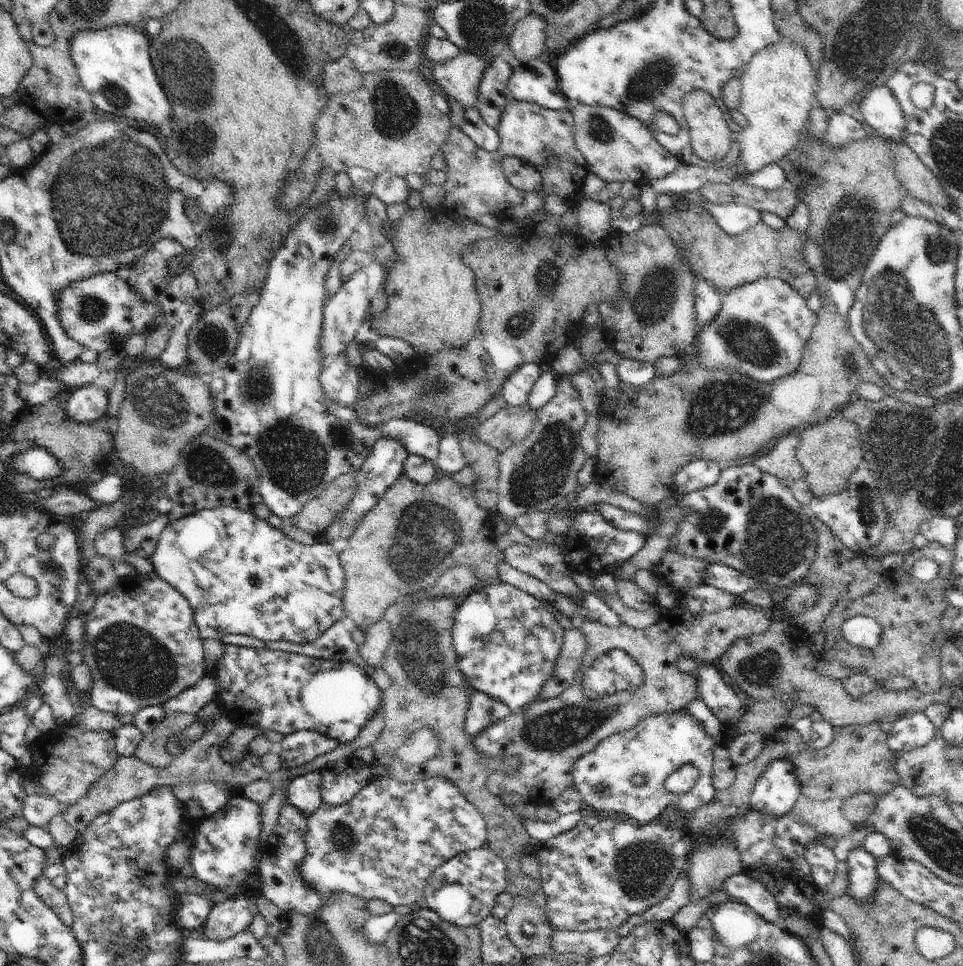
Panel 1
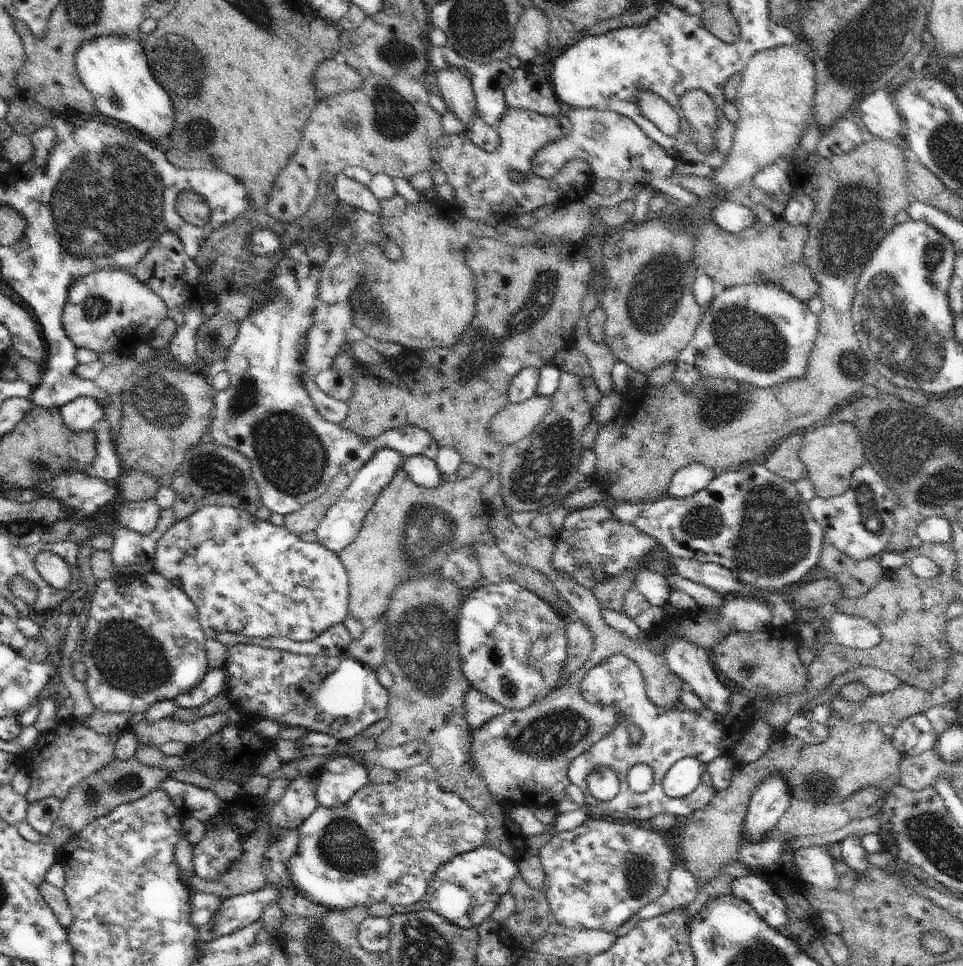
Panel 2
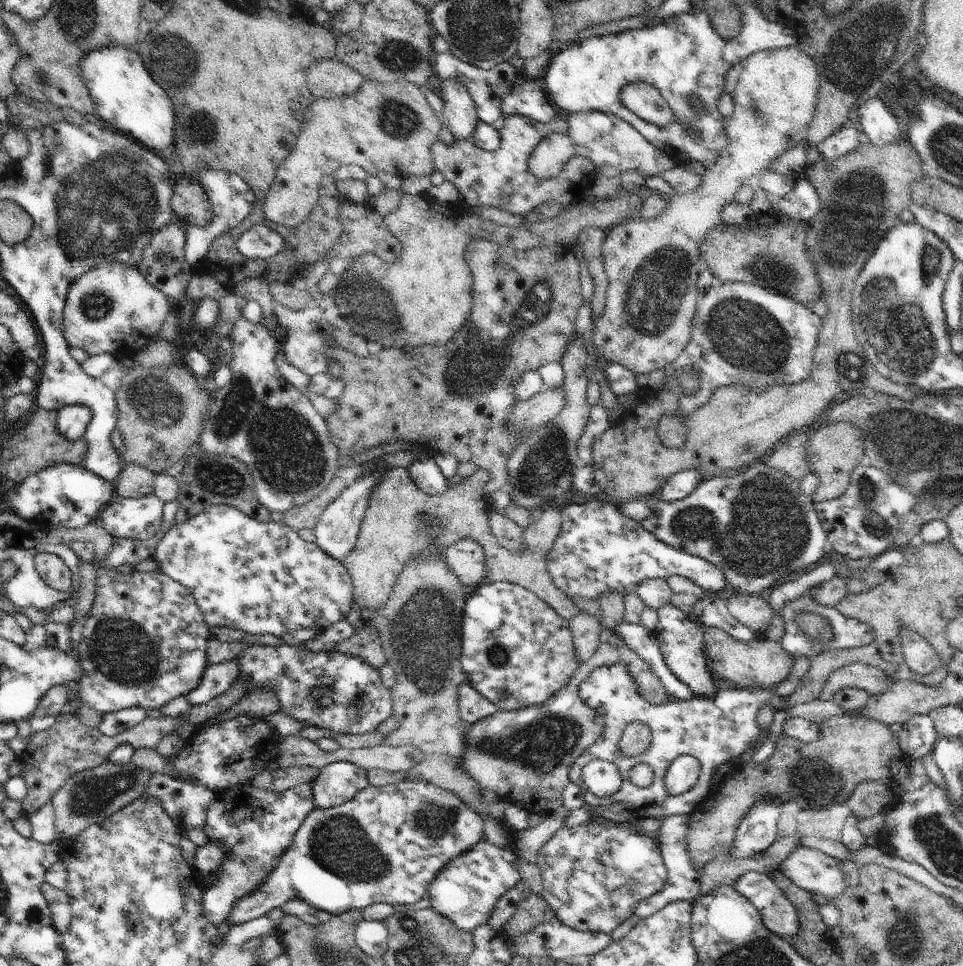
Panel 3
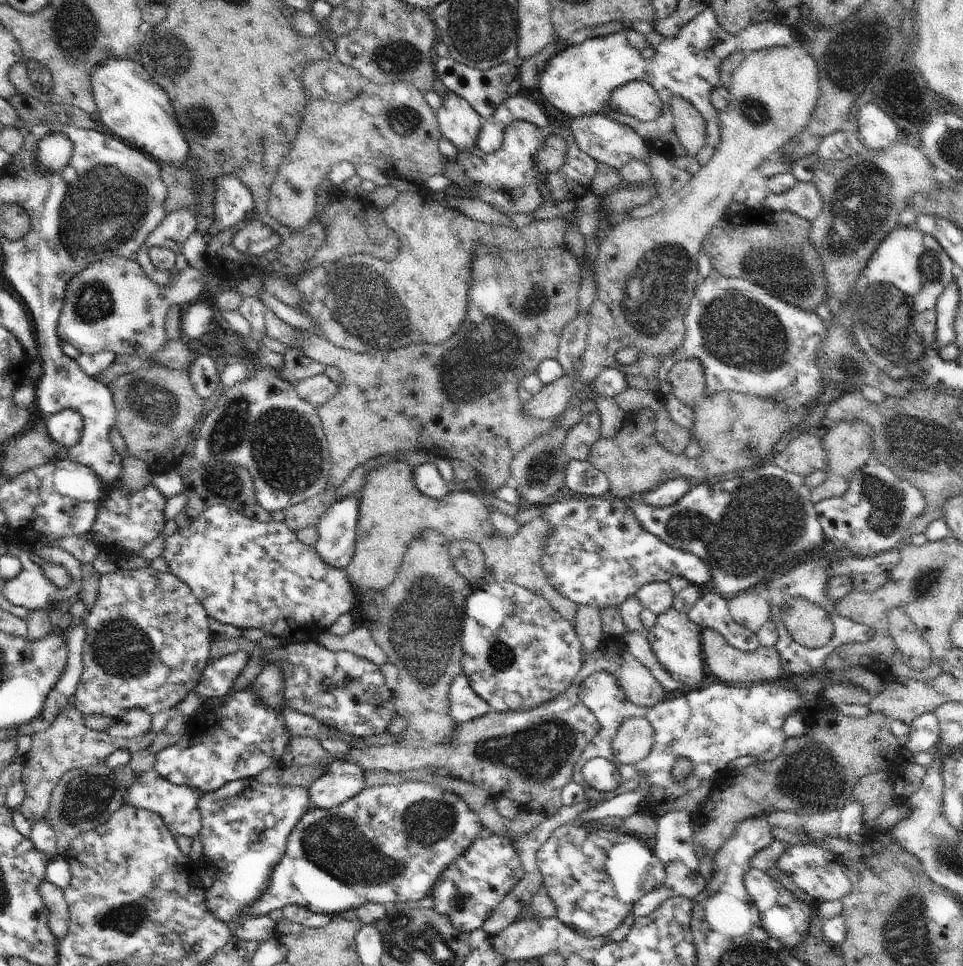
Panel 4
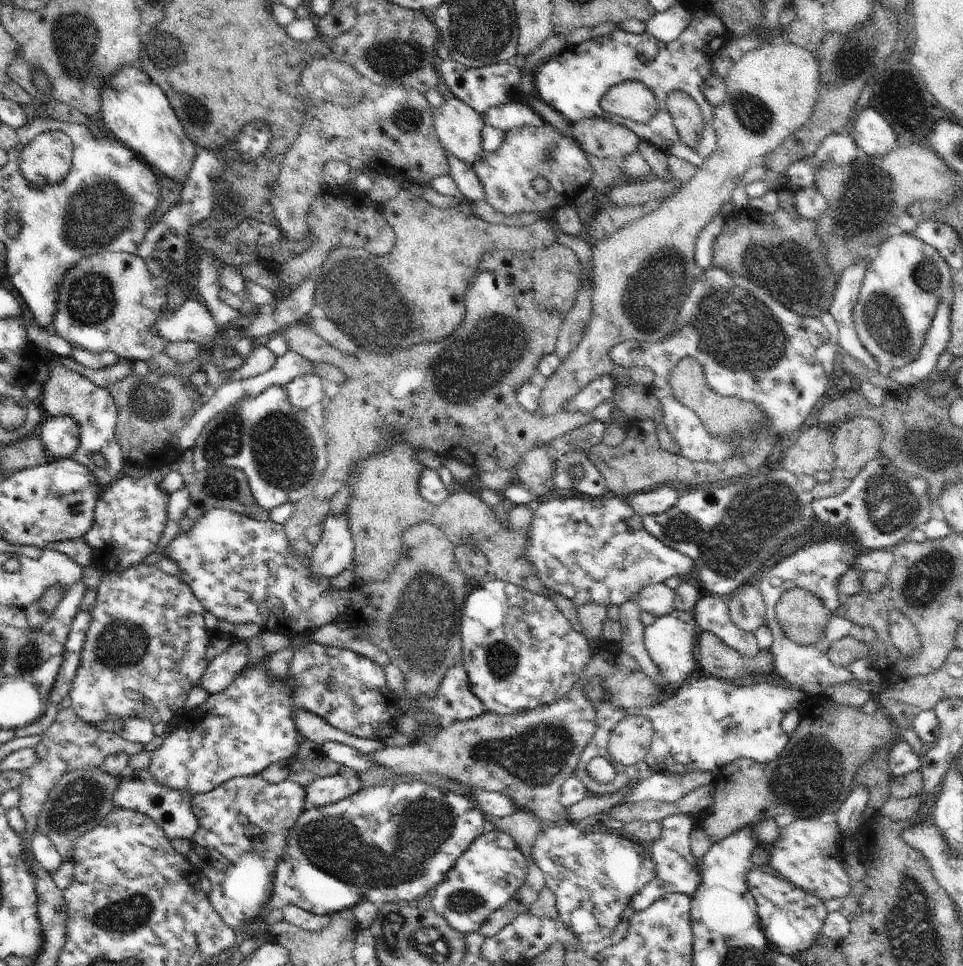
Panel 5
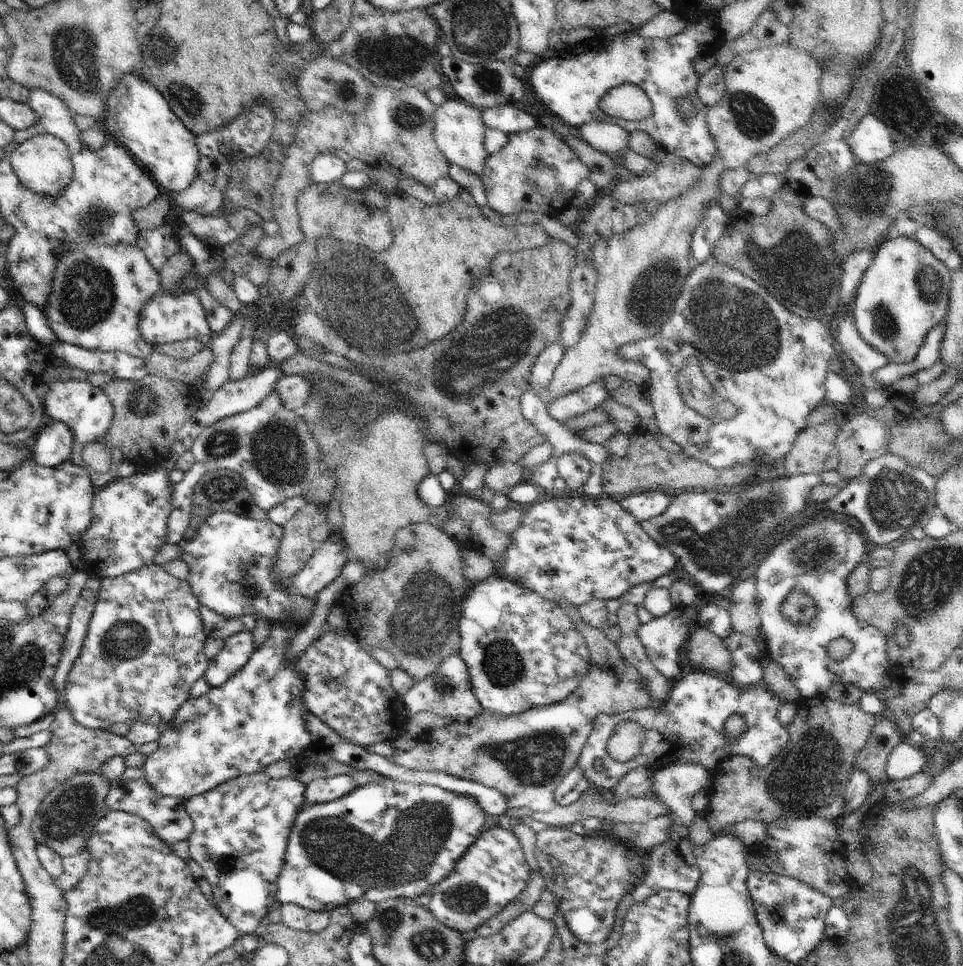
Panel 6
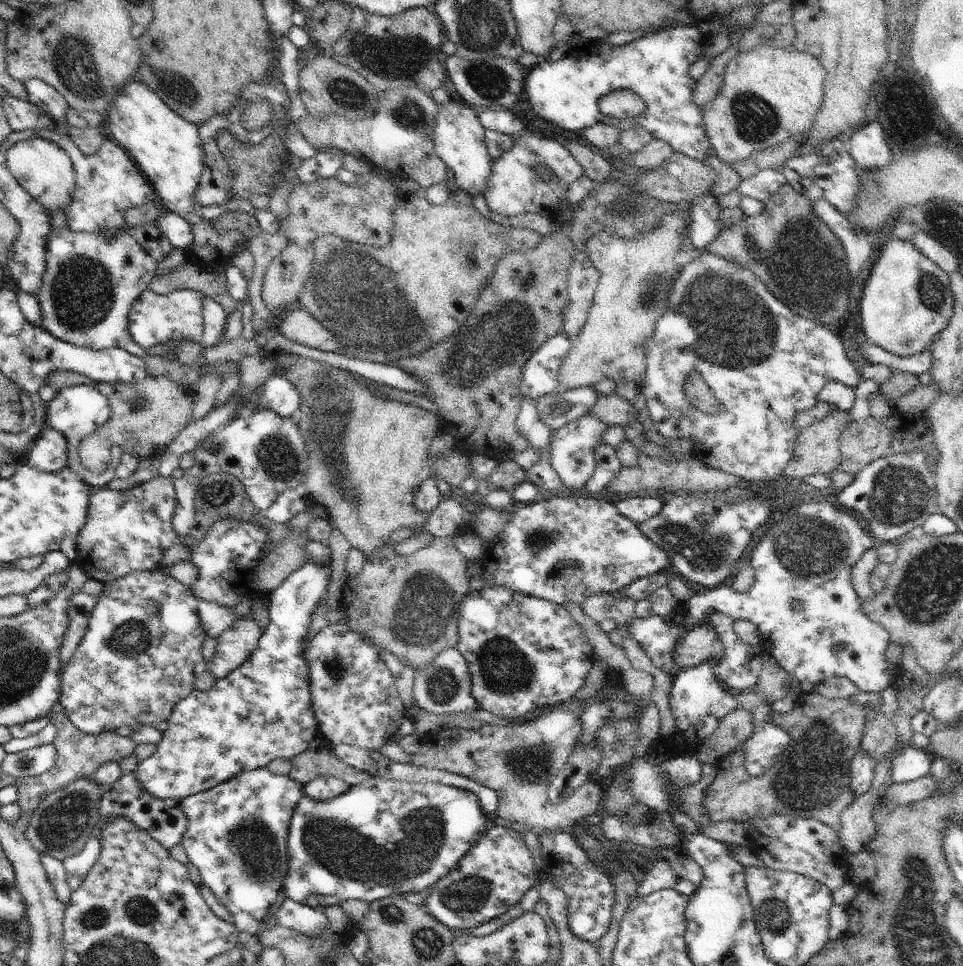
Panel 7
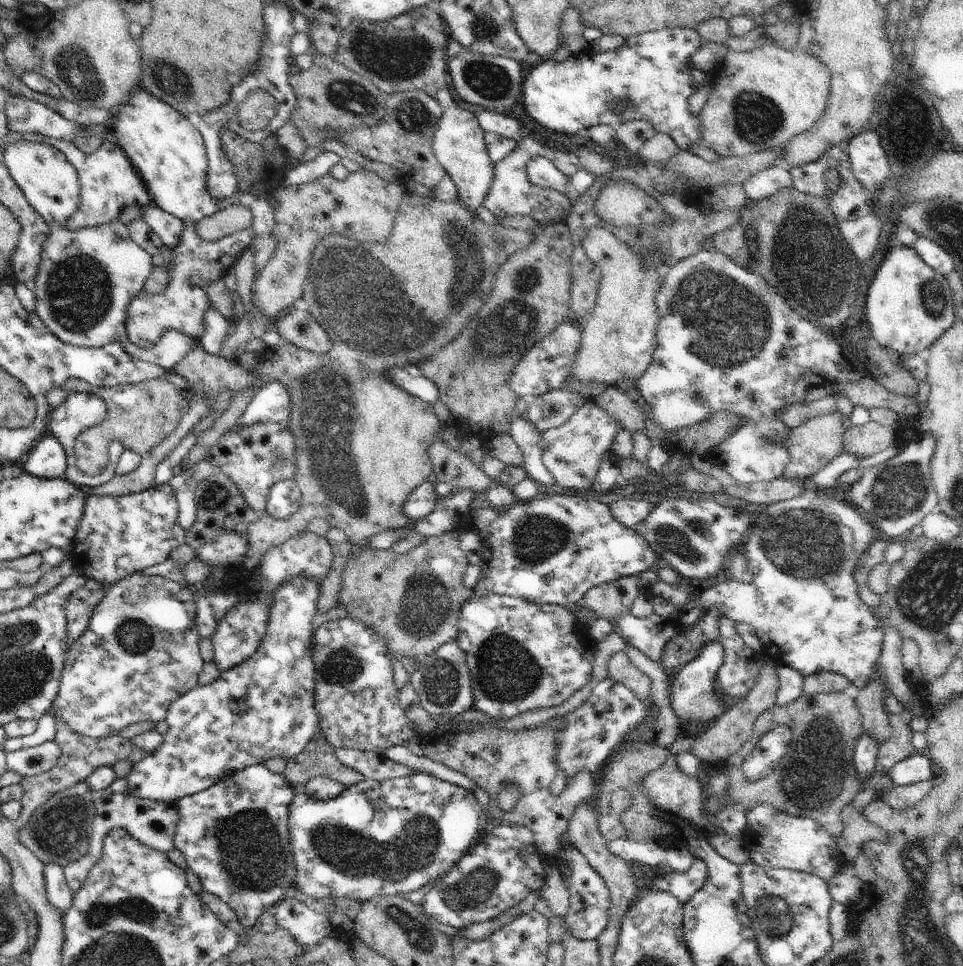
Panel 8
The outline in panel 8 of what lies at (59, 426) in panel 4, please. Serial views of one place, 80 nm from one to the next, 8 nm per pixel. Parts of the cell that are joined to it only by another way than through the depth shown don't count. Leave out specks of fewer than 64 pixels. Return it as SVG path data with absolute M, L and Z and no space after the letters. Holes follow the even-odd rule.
M46 434L20 464L22 471L36 478L62 478L67 470L64 448L54 436Z

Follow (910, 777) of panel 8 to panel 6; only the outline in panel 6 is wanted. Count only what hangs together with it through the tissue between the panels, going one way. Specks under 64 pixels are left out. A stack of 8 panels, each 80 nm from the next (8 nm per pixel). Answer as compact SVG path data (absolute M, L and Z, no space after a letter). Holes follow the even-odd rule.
M906 738L888 755L885 773L890 781L904 780L923 770L926 755Z

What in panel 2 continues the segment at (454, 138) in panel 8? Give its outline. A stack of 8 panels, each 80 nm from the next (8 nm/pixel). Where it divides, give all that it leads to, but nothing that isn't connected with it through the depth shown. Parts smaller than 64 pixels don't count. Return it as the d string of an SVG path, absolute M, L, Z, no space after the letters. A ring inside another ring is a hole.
M462 67L434 70L436 82L447 108L453 110L463 126L473 117L476 110L475 92L469 72Z

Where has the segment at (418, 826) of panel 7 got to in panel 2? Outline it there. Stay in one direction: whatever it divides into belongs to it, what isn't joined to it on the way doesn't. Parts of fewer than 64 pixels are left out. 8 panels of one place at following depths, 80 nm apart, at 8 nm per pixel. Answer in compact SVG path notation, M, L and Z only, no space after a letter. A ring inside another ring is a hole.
M396 779L386 784L370 784L363 786L356 794L342 806L318 807L298 828L299 845L295 855L287 862L289 880L293 886L298 889L300 894L310 899L313 903L320 903L332 910L346 910L354 905L371 905L373 902L386 901L392 906L401 904L410 906L416 904L422 898L426 898L427 888L436 871L447 862L450 862L459 854L480 848L485 844L487 837L487 820L483 814L480 814L474 807L471 807L465 800L462 800L456 793L443 789L436 781L420 779L419 781L409 783L402 779ZM266 885L264 889L254 893L224 899L208 927L223 937L242 930L252 923L258 923L263 910L275 903L279 892L280 890L274 885Z

